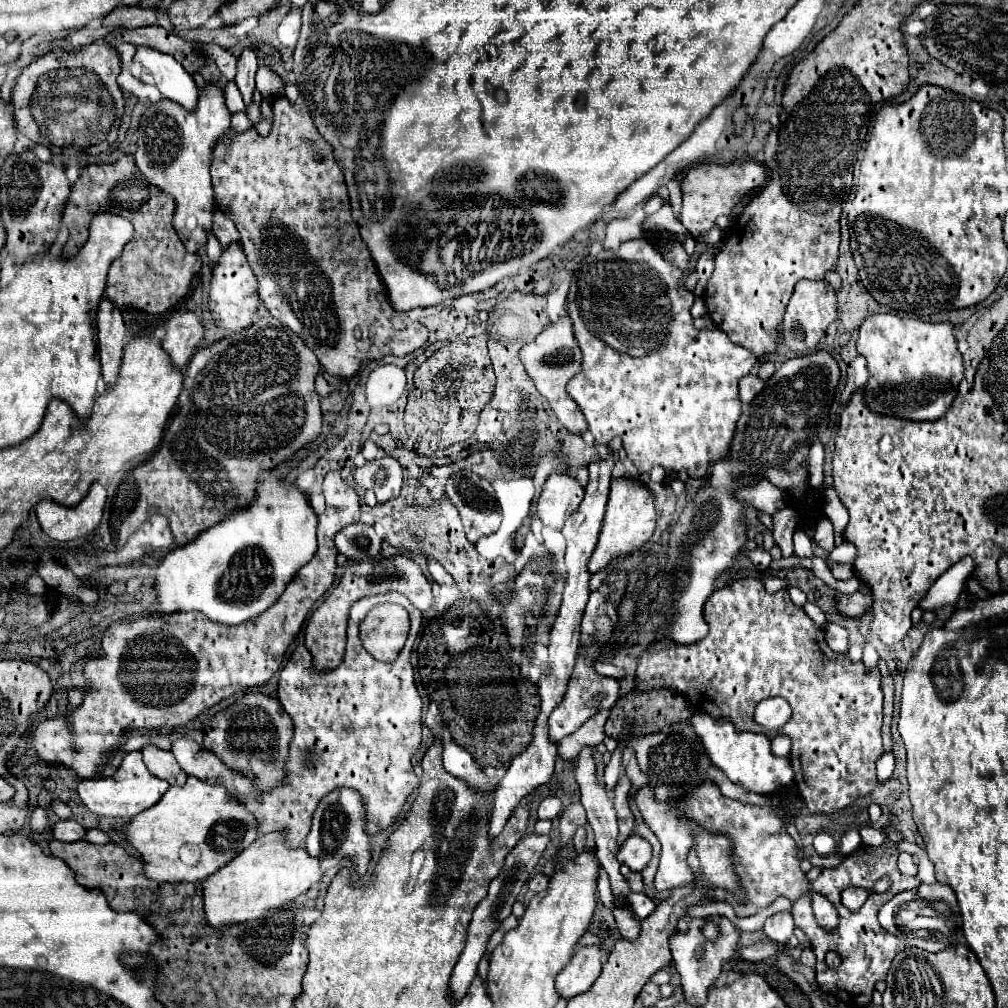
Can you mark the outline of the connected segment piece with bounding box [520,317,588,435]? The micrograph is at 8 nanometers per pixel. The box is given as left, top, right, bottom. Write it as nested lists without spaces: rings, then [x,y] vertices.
[[[562,317],[556,323],[550,323],[532,343],[528,343],[528,345],[522,347],[520,359],[522,359],[528,375],[534,379],[538,391],[550,403],[550,409],[556,413],[556,417],[560,419],[560,423],[570,433],[582,435],[588,429],[586,419],[582,417],[582,411],[578,409],[578,405],[574,405],[574,401],[566,393],[566,383],[574,377],[574,373],[582,365],[582,353],[580,353],[580,347],[576,343],[576,339],[574,339],[574,331],[572,331],[570,319]]]

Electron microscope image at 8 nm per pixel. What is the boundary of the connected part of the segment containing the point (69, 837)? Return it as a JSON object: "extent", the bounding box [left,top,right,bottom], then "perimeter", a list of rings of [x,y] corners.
{"extent":[50,821,86,843],"perimeter":[[[58,821],[50,827],[52,831],[52,837],[58,839],[58,841],[64,841],[64,843],[72,843],[72,841],[80,841],[82,835],[86,833],[86,829],[76,823],[76,821]]]}

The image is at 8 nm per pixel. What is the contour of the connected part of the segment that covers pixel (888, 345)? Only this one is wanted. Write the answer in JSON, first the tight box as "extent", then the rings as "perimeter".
{"extent":[858,315,964,421],"perimeter":[[[872,315],[860,327],[858,353],[866,357],[868,381],[864,385],[864,401],[872,413],[902,417],[912,421],[934,421],[952,405],[958,385],[964,379],[962,355],[956,347],[954,327],[950,323],[924,323],[918,319],[902,319],[896,315]]]}

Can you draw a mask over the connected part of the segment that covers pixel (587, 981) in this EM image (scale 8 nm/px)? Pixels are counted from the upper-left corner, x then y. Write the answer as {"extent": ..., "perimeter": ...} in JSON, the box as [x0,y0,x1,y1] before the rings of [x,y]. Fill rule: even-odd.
{"extent":[556,947,604,999],"perimeter":[[[580,947],[574,951],[570,963],[556,977],[558,995],[564,999],[572,999],[592,987],[602,971],[604,951],[602,947]]]}

